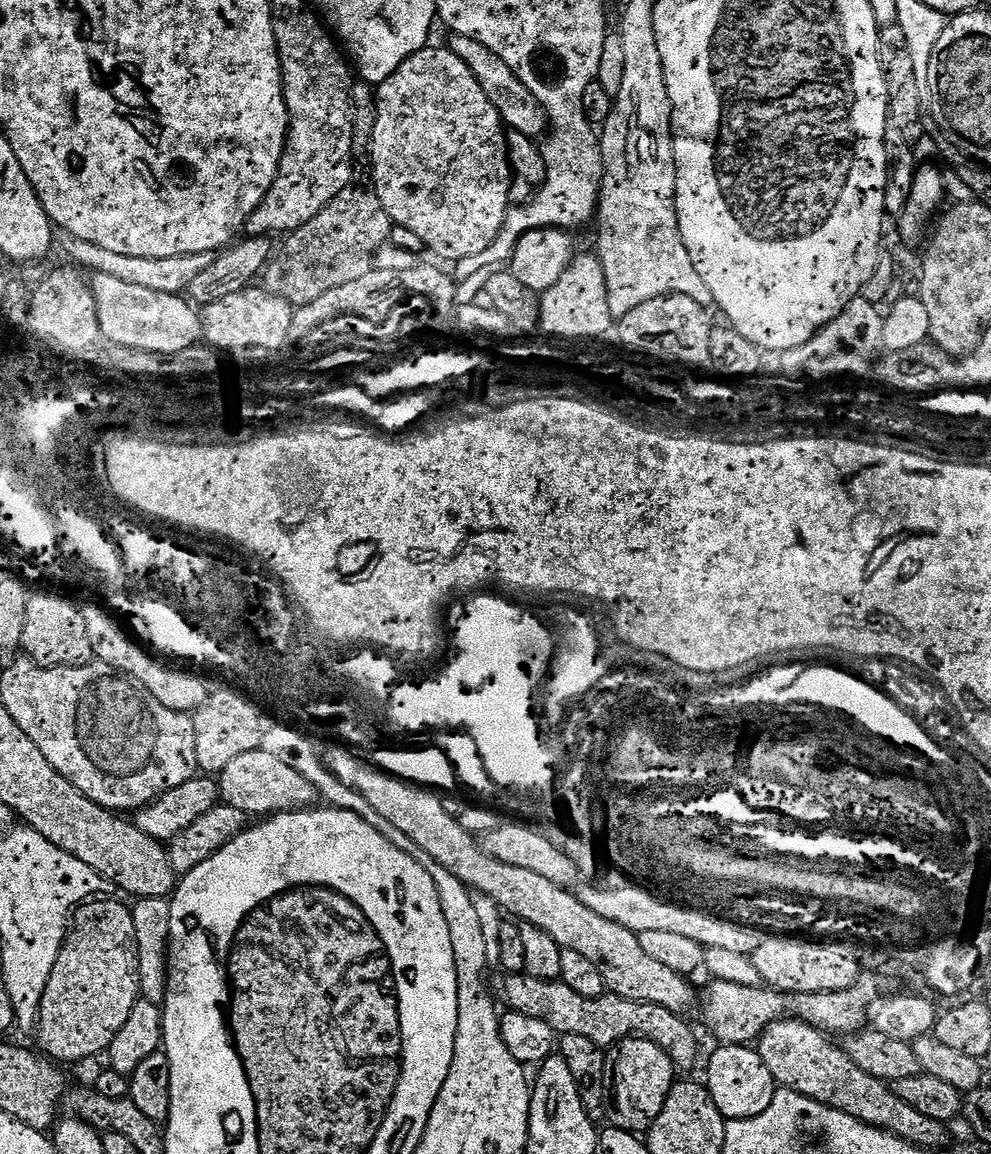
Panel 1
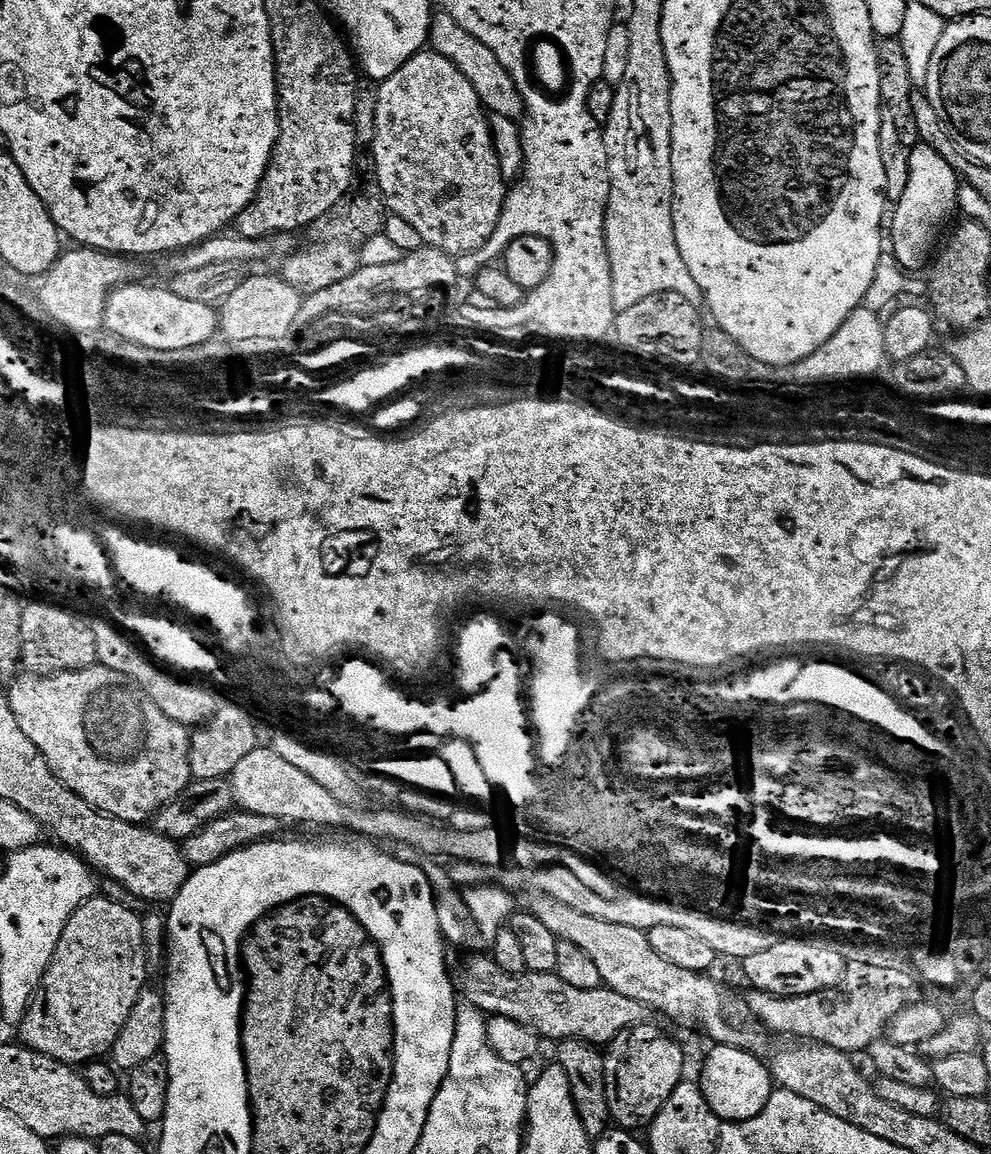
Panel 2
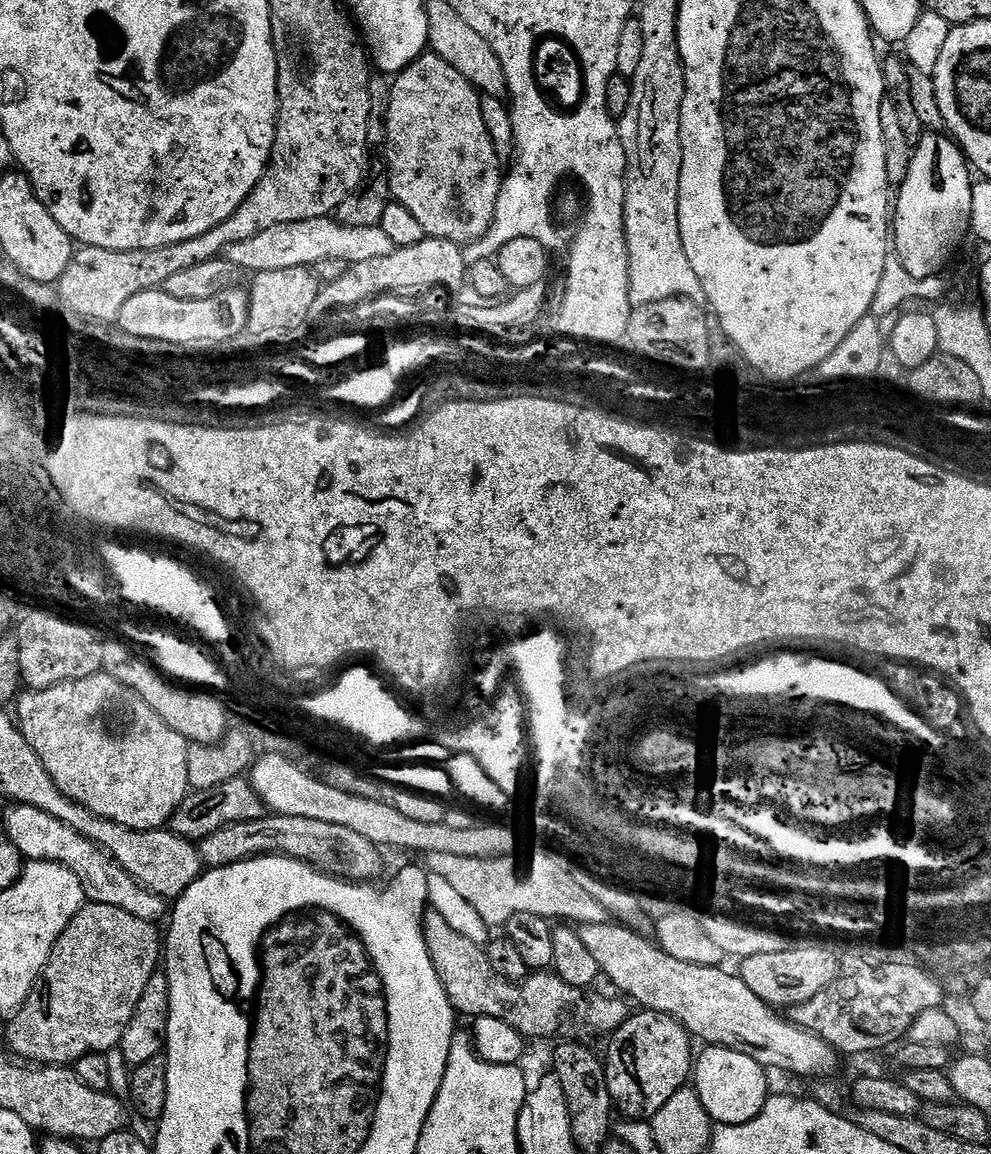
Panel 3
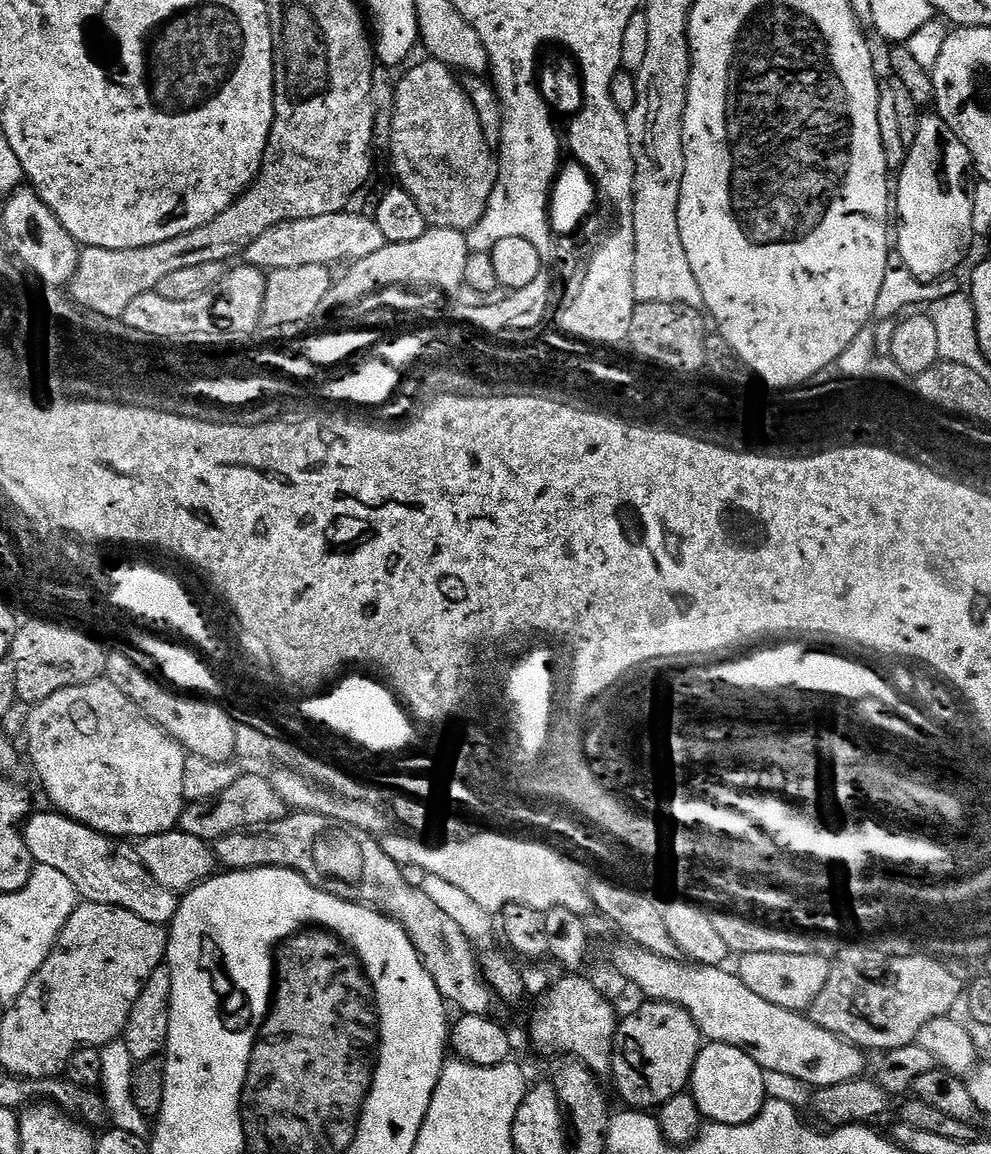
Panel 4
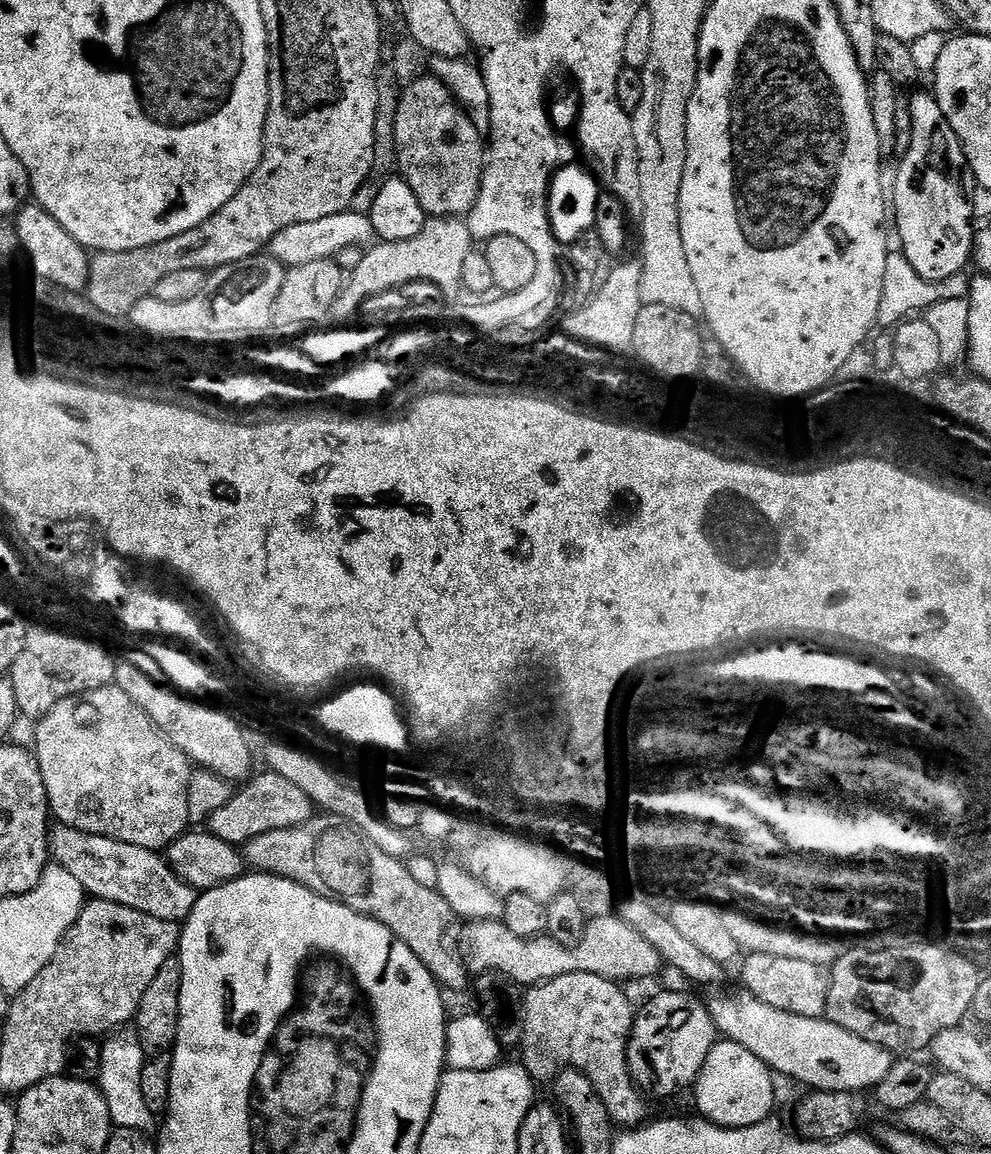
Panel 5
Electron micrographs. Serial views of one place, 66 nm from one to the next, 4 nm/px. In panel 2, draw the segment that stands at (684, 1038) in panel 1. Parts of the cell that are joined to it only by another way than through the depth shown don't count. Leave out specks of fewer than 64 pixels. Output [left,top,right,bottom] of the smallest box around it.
[458,954,649,1046]

